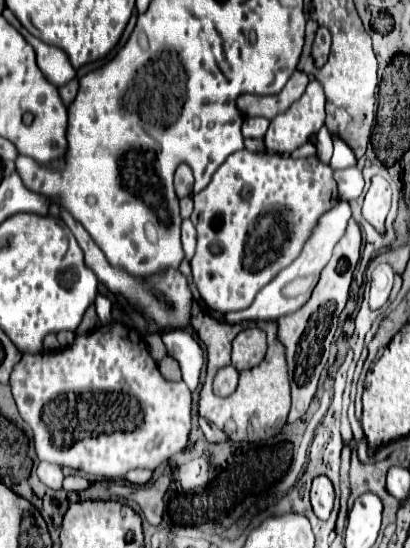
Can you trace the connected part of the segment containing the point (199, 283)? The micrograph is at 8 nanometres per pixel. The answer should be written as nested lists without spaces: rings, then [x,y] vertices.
[[[246,149],[230,155],[212,175],[212,181],[194,195],[194,213],[190,217],[198,231],[198,247],[190,265],[200,297],[208,309],[220,315],[246,309],[254,301],[256,291],[298,257],[310,231],[318,223],[318,217],[334,207],[336,201],[338,189],[332,169],[318,157],[292,159],[272,153],[258,155]]]

